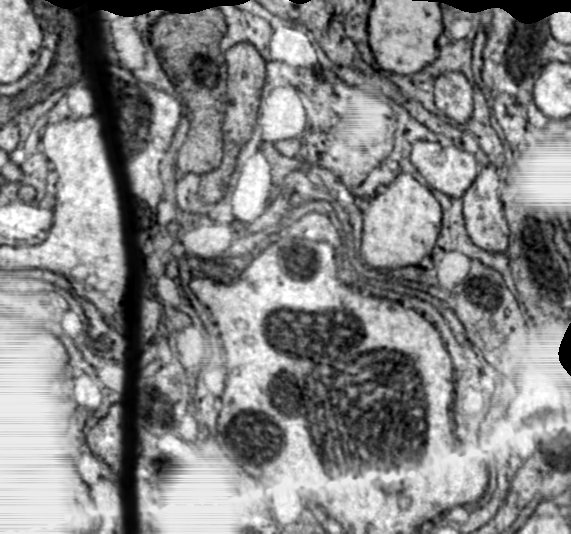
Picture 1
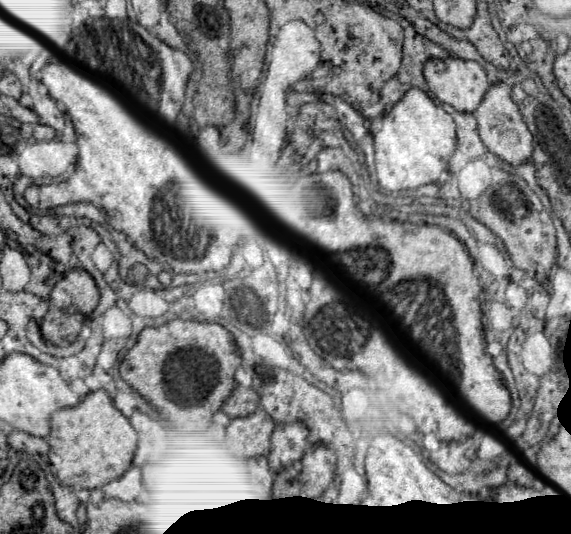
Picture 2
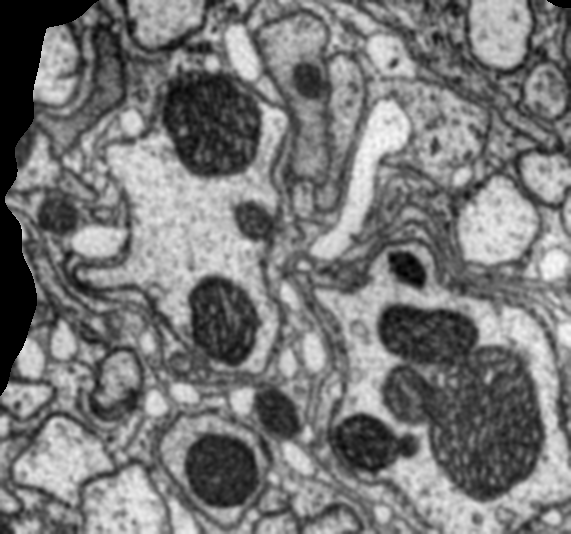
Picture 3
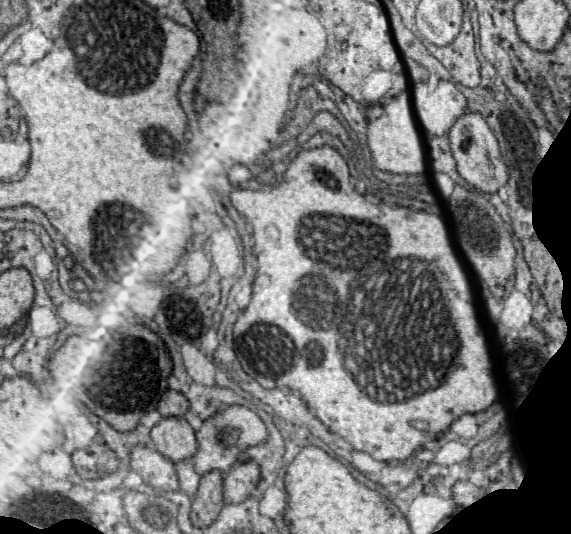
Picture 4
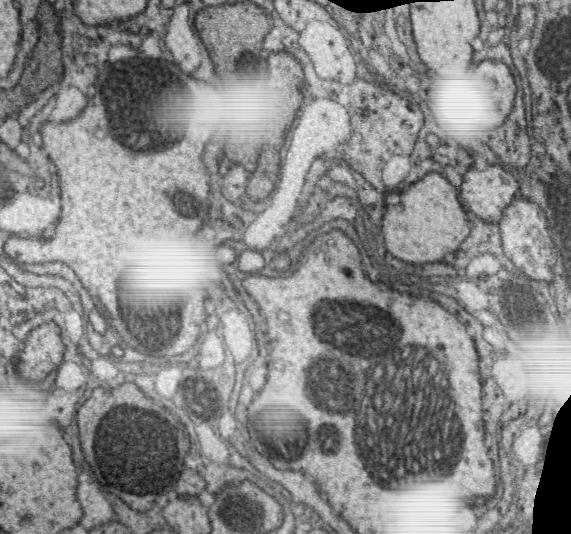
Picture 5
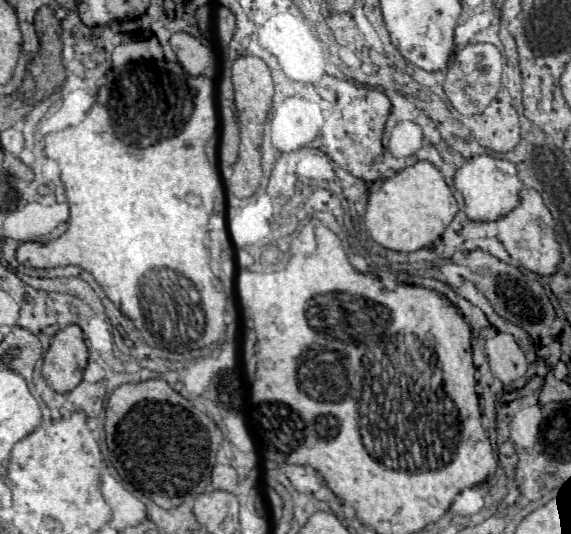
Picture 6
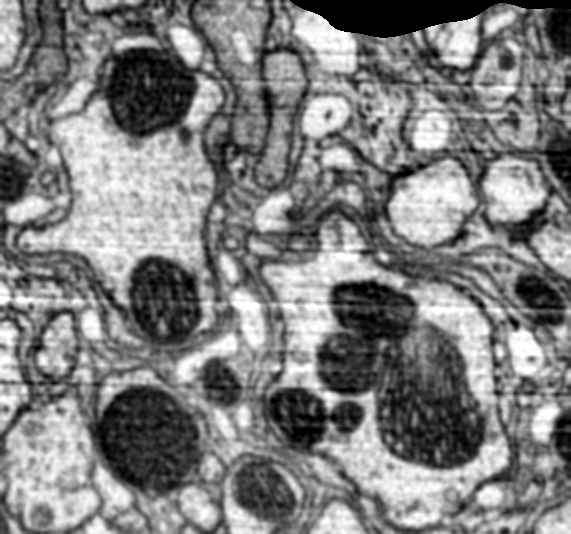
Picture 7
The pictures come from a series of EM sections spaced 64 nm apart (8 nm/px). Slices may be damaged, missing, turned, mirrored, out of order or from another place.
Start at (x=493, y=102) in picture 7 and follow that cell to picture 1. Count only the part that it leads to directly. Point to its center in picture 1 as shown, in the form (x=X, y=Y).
(x=454, y=97)

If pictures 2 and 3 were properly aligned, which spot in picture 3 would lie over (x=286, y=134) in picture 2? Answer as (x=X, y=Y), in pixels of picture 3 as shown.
(x=374, y=199)

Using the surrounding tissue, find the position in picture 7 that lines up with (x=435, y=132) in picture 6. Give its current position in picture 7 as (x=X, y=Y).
(x=457, y=125)

